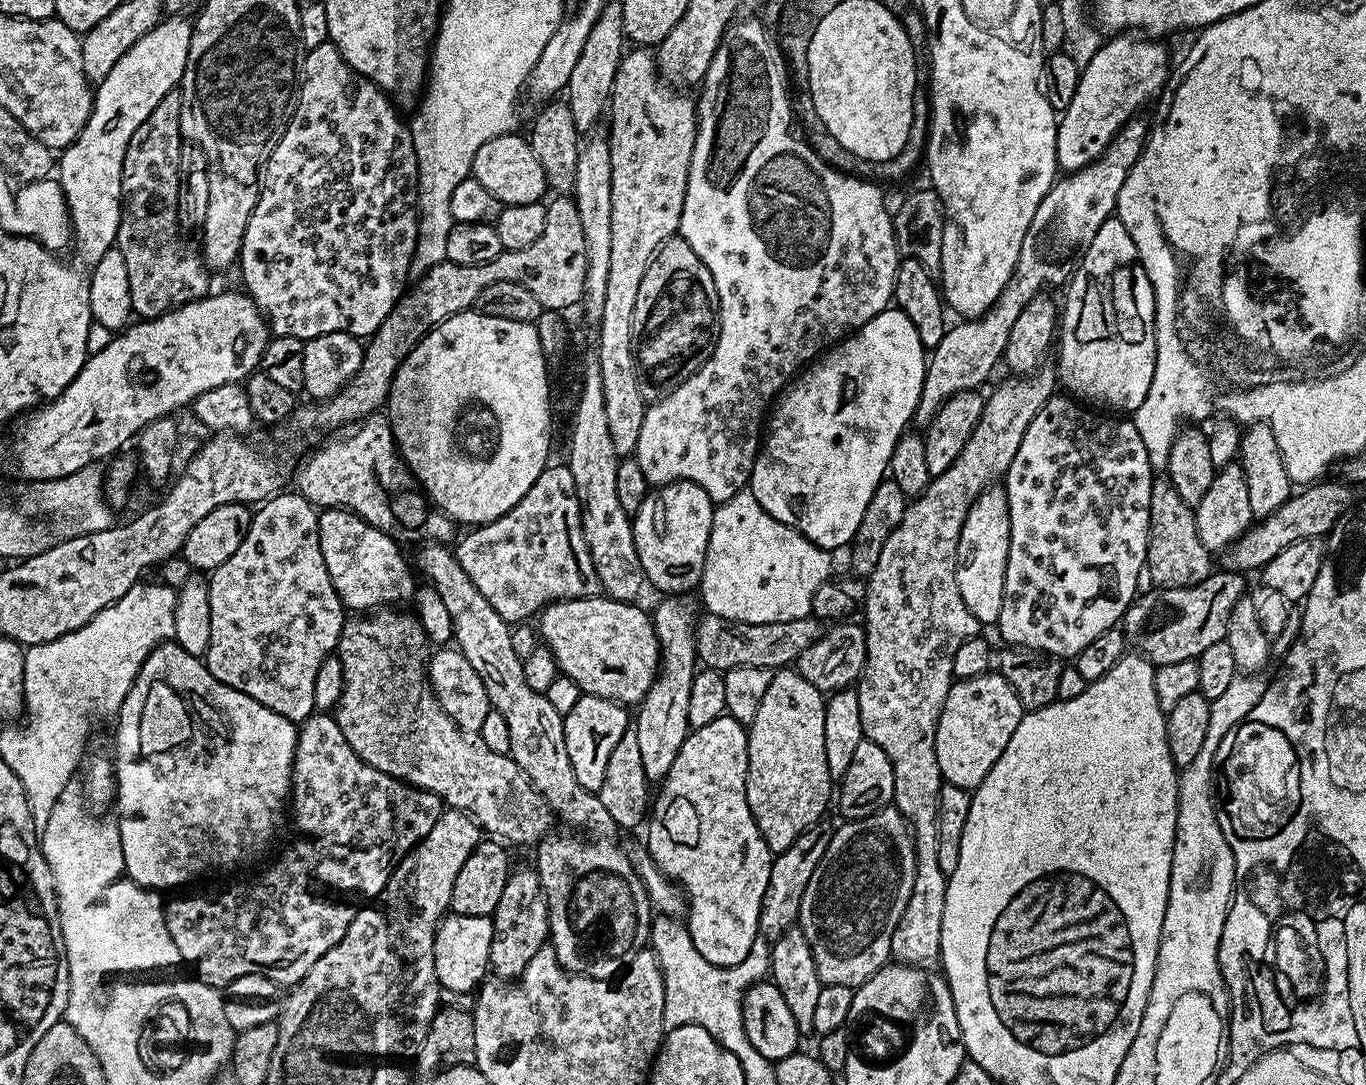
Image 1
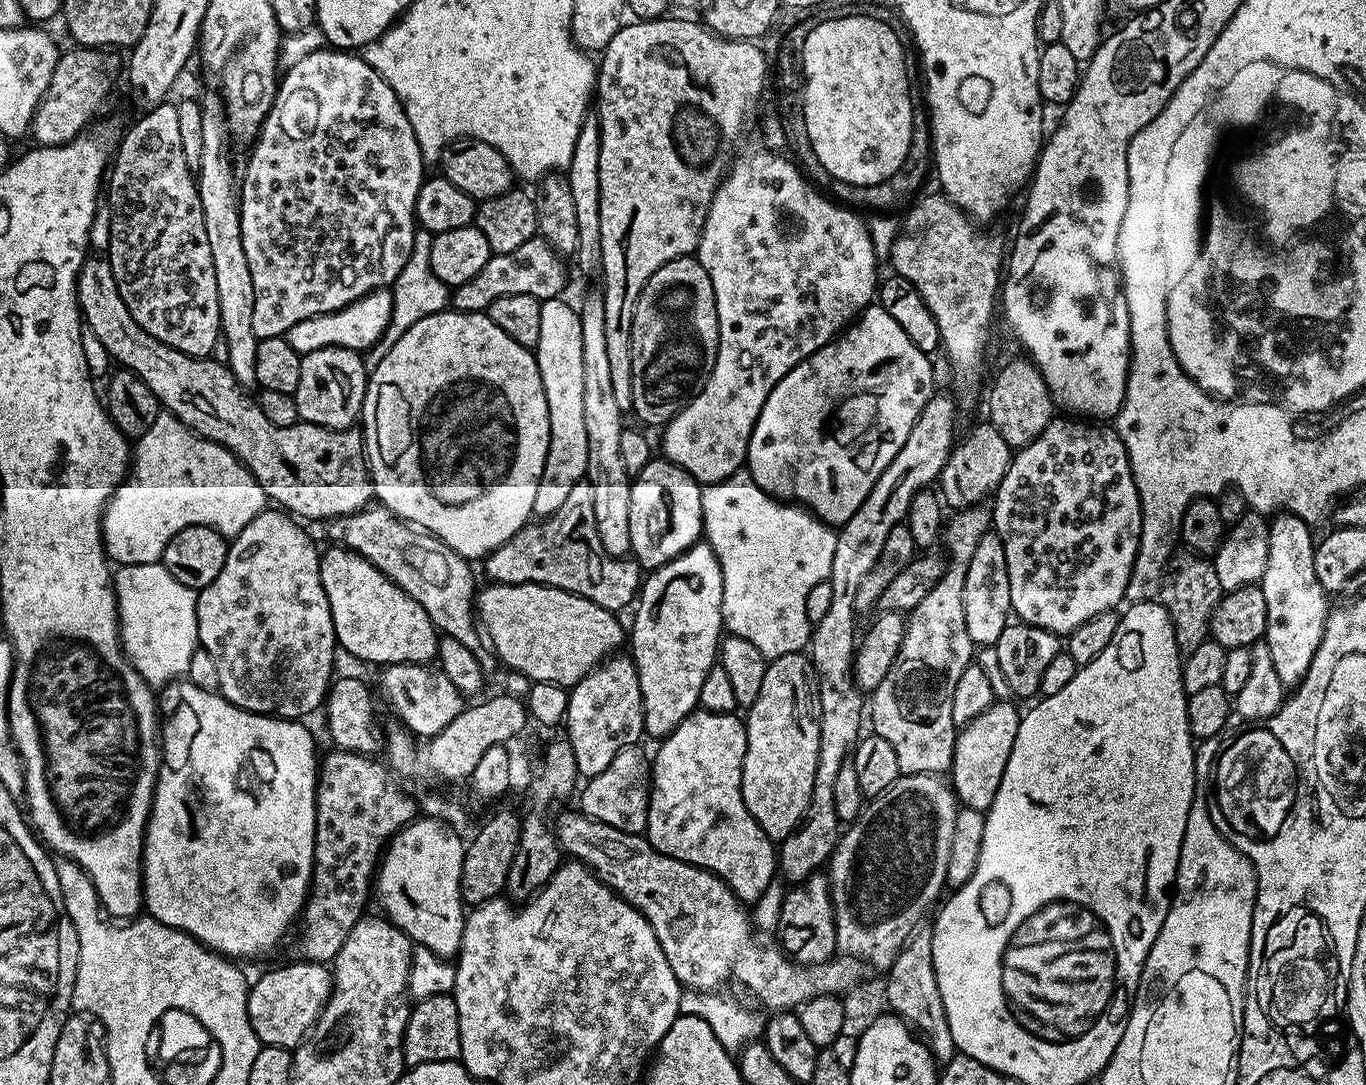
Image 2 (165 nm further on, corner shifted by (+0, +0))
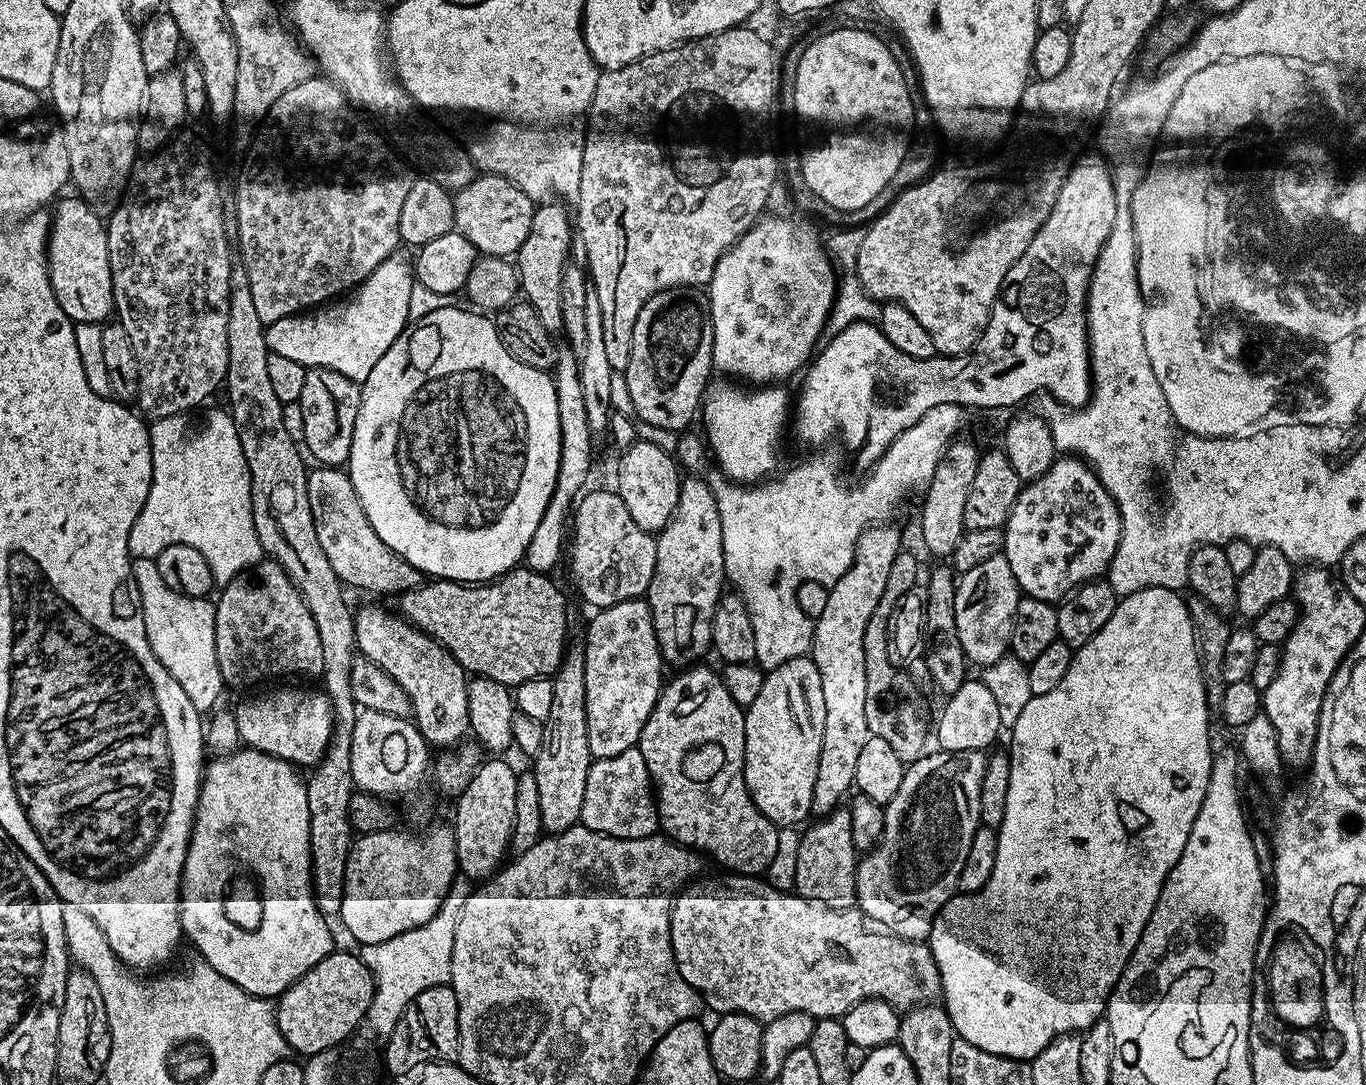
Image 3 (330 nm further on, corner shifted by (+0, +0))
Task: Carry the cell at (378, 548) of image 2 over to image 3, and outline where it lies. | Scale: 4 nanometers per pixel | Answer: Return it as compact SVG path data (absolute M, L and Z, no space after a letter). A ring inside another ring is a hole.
M316 466L309 471L308 474L308 497L310 498L310 510L314 518L314 530L318 534L318 546L322 546L322 551L326 553L326 559L329 560L330 566L334 566L334 574L338 574L340 583L349 589L361 588L364 592L377 592L380 596L399 597L406 592L412 592L415 588L420 587L422 583L422 574L414 566L410 566L410 562L406 562L398 554L394 554L394 550L390 550L390 546L386 546L382 542L382 538L378 538L378 534L374 534L374 526L370 526L370 518L366 518L366 510L362 510L362 502L358 502L358 494L354 490L354 482L349 478L347 471L340 466Z

